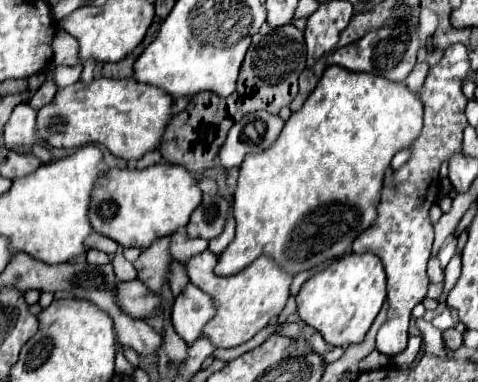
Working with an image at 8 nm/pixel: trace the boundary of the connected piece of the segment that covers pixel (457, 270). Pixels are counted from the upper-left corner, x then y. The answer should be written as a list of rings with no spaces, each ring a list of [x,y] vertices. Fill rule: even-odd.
[[[457,252],[457,254],[451,258],[451,262],[447,264],[447,268],[445,268],[445,290],[443,290],[443,292],[449,292],[449,290],[455,286],[459,274],[461,274],[461,254]]]

